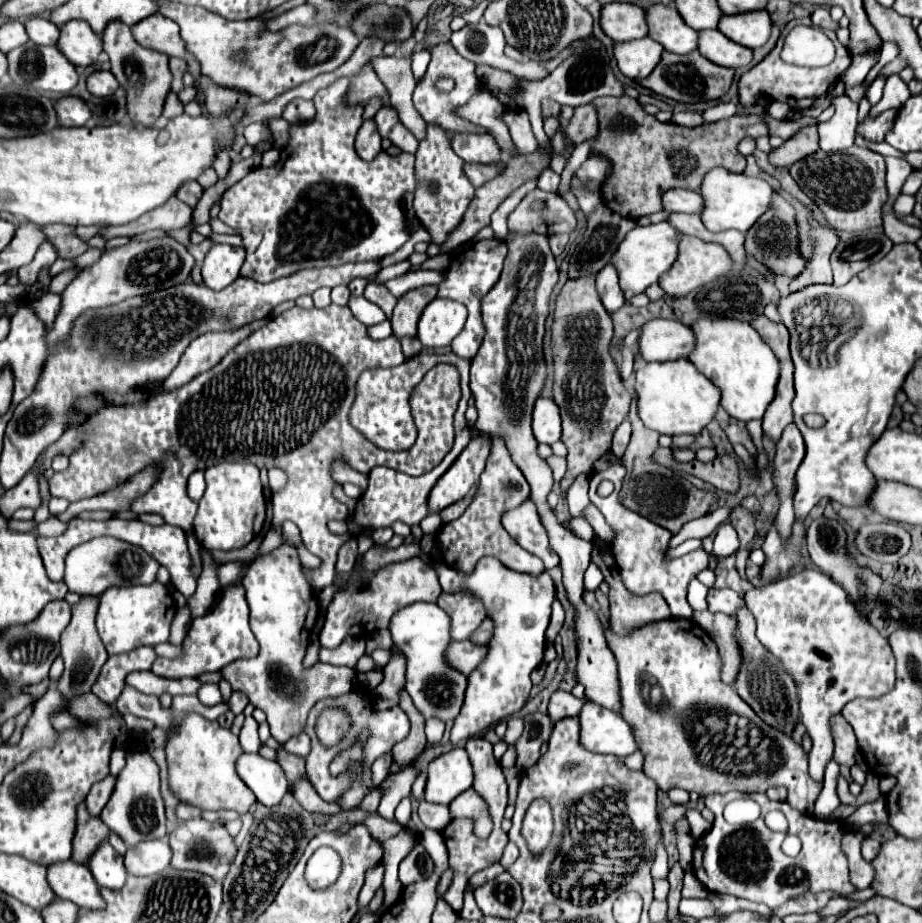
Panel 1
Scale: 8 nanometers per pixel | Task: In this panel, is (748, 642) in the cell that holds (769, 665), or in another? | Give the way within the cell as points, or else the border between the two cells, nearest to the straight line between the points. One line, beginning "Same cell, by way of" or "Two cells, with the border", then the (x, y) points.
Same cell, by way of (756, 654)

